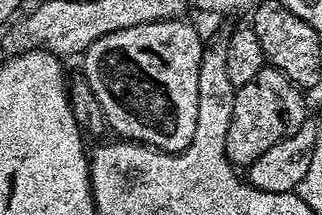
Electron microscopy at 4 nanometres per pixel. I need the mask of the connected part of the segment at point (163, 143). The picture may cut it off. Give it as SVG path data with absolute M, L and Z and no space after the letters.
M176 19L125 27L97 39L82 54L82 76L87 78L89 87L93 87L93 95L97 95L97 103L101 103L105 111L112 134L153 149L162 149L164 153L182 153L193 143L193 131L197 131L199 76L205 41L199 38L198 31L189 22Z

